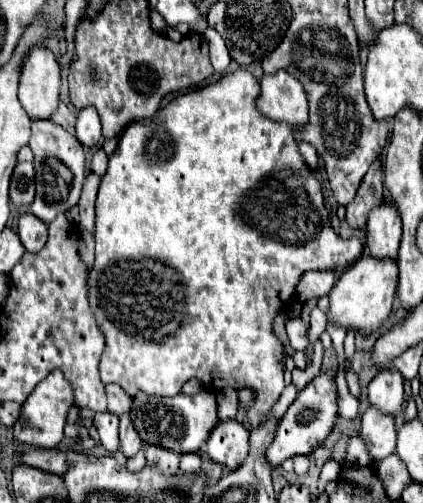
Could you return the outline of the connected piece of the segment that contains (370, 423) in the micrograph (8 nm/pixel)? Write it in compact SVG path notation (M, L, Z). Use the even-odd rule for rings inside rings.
M368 409L362 415L360 437L364 439L370 455L384 459L396 451L396 419L394 415L382 415L378 409Z

